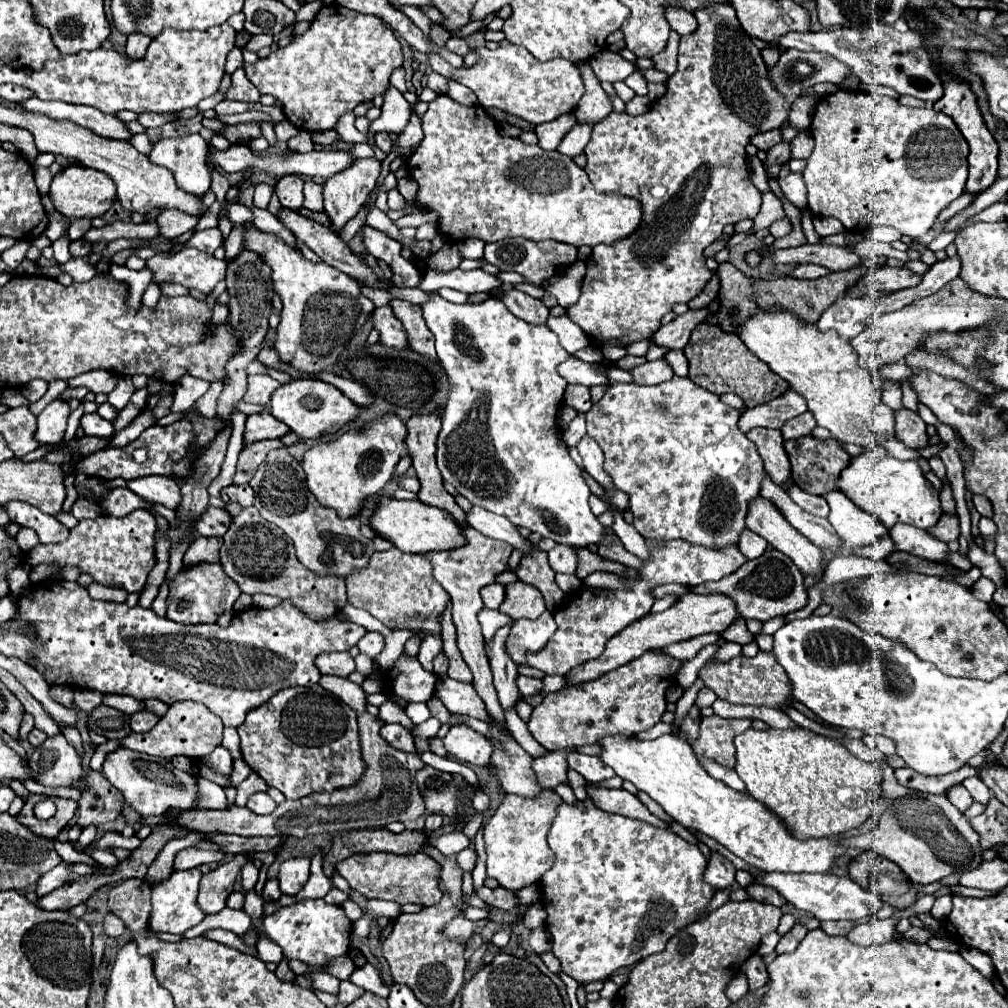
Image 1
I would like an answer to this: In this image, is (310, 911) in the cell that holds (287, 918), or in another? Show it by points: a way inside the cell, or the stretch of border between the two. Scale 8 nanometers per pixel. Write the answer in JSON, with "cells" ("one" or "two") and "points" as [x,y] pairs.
{"cells":"one","points":[[296,910]]}

